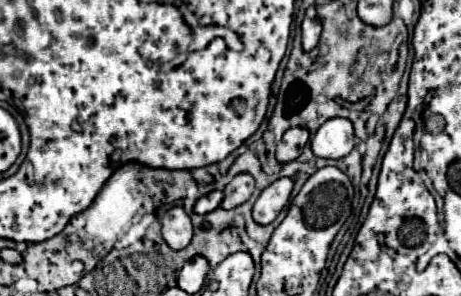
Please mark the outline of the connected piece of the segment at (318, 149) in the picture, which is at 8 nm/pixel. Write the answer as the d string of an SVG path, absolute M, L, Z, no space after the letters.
M344 117L328 119L326 123L320 125L310 145L316 157L328 157L328 159L346 157L356 145L352 123Z

